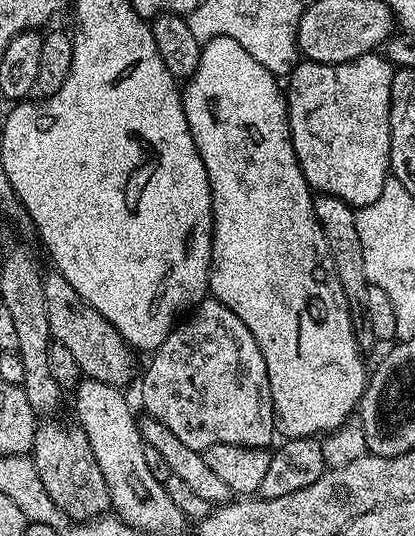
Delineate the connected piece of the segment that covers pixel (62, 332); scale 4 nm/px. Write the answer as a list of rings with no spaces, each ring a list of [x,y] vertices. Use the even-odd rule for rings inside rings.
[[[59,271],[43,278],[44,299],[48,306],[48,332],[61,346],[72,353],[81,374],[85,378],[106,381],[117,387],[125,387],[136,373],[136,357],[133,346],[119,333],[89,301],[84,301]]]

